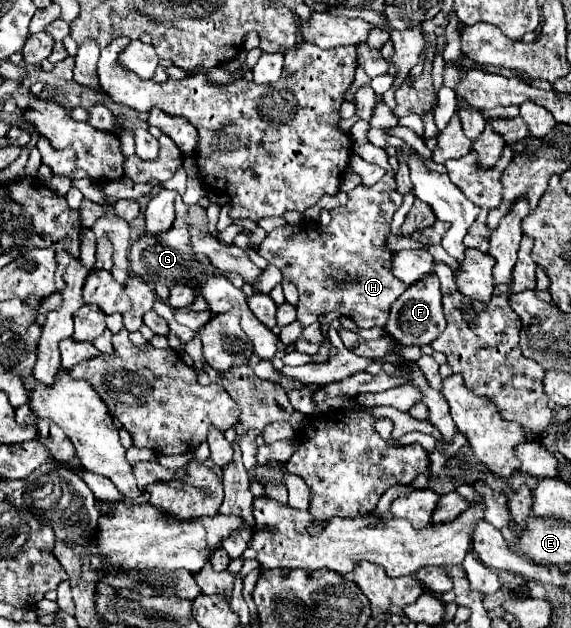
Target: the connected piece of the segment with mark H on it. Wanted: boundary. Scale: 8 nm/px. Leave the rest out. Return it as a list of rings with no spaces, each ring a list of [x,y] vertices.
[[[388,168],[388,172],[374,184],[374,186],[356,186],[348,192],[348,204],[336,206],[332,214],[332,222],[328,228],[322,226],[302,226],[302,224],[290,224],[274,228],[262,244],[258,246],[258,254],[264,256],[272,266],[282,270],[282,276],[298,286],[300,292],[300,304],[298,304],[298,322],[302,326],[310,326],[320,314],[328,314],[332,310],[352,318],[362,328],[372,326],[384,326],[388,320],[388,310],[392,302],[406,290],[402,282],[398,282],[390,272],[392,252],[386,250],[384,242],[390,232],[390,222],[394,212],[400,208],[402,196],[394,188],[394,172]]]

